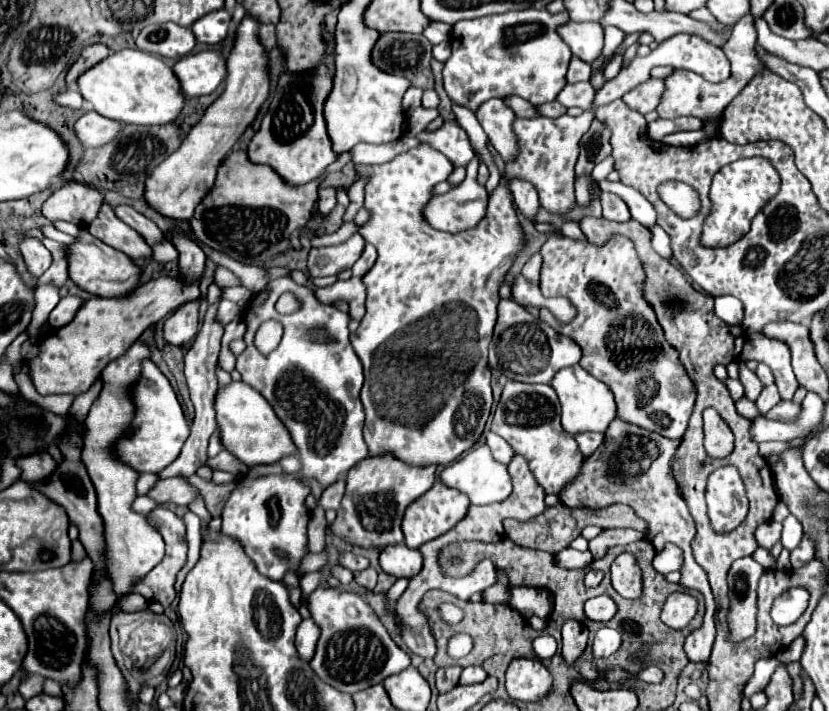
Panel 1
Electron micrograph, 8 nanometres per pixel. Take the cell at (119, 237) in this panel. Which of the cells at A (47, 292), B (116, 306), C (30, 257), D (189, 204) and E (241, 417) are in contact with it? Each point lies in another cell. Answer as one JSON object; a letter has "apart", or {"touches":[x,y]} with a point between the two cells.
{"A":"apart","B":"apart","C":"apart","D":"apart","E":"apart"}

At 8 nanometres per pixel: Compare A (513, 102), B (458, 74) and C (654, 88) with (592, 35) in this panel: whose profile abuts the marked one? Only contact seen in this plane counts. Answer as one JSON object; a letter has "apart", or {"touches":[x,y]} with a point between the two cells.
{"A":"apart","B":{"touches":[562,38]},"C":"apart"}

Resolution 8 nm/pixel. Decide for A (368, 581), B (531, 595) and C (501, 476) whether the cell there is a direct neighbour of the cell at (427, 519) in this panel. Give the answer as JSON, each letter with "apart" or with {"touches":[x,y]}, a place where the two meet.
{"A":"apart","B":"apart","C":{"touches":[457,489]}}

